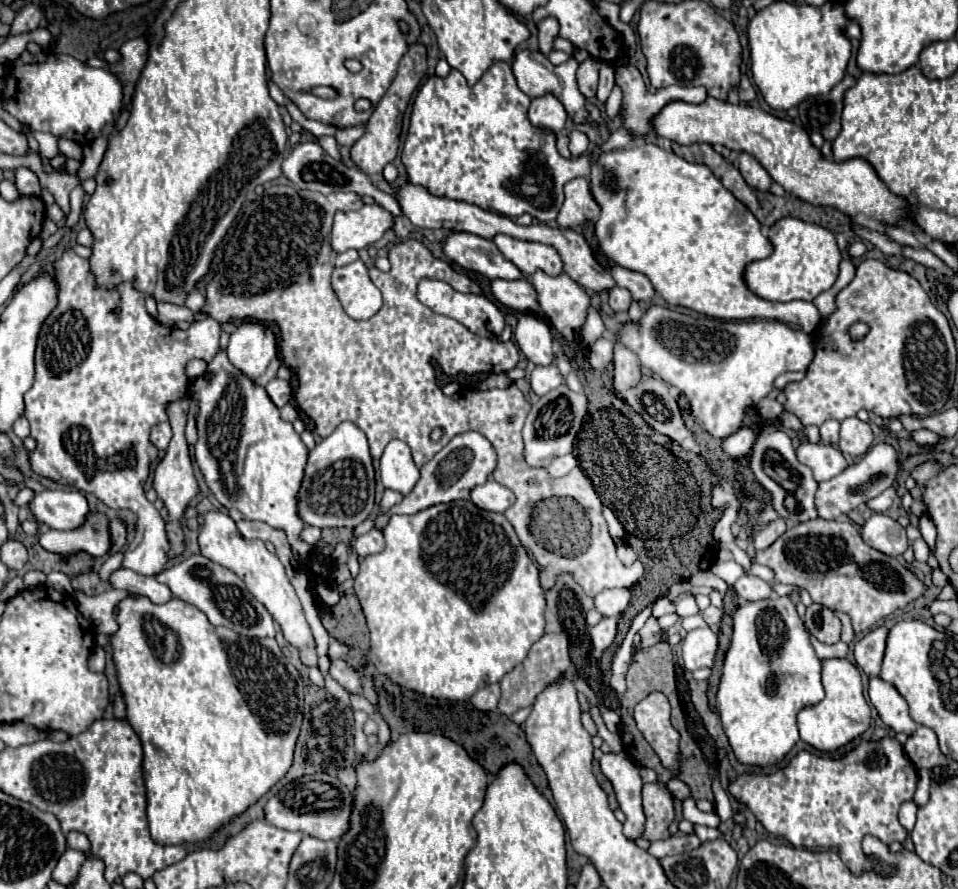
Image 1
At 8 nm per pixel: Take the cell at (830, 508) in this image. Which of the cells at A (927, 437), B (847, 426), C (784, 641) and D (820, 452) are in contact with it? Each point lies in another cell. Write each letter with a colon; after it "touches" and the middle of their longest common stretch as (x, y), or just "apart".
A: apart
B: touches (868, 448)
C: apart
D: touches (835, 475)

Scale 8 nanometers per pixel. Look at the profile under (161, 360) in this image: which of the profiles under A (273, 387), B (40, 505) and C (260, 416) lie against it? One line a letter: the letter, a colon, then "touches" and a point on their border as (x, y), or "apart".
A: apart
B: touches (72, 487)
C: touches (190, 388)

